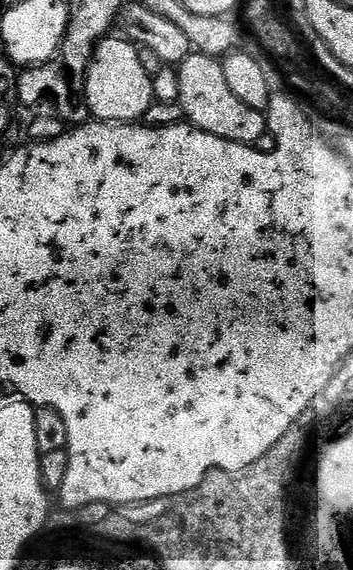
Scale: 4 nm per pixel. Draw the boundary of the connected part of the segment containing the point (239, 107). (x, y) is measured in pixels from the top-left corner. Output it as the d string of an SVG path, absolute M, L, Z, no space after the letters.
M191 51L181 65L177 66L180 95L178 104L182 106L183 118L194 128L208 135L216 135L220 139L228 139L232 143L257 146L258 140L268 133L268 117L266 113L252 111L228 87L224 80L224 71L219 58L209 57L197 51Z

